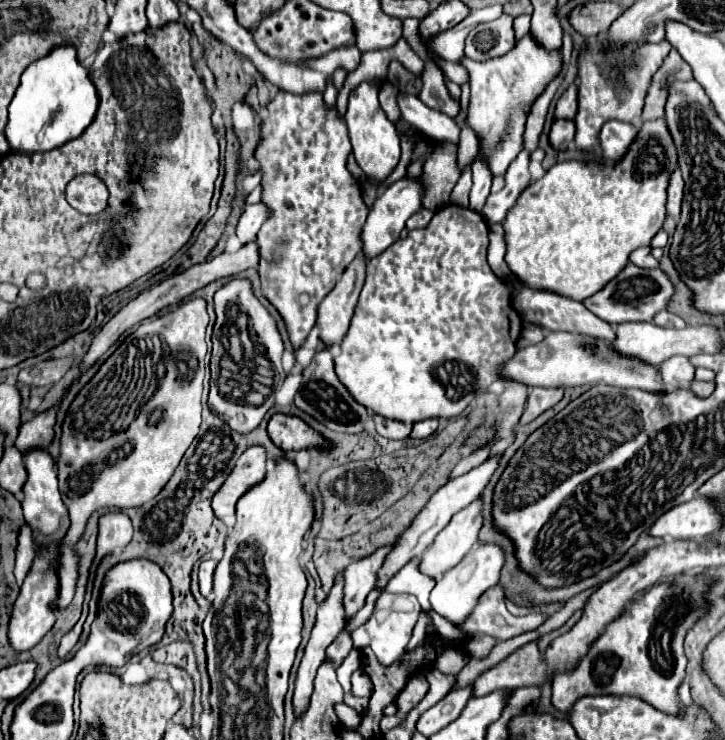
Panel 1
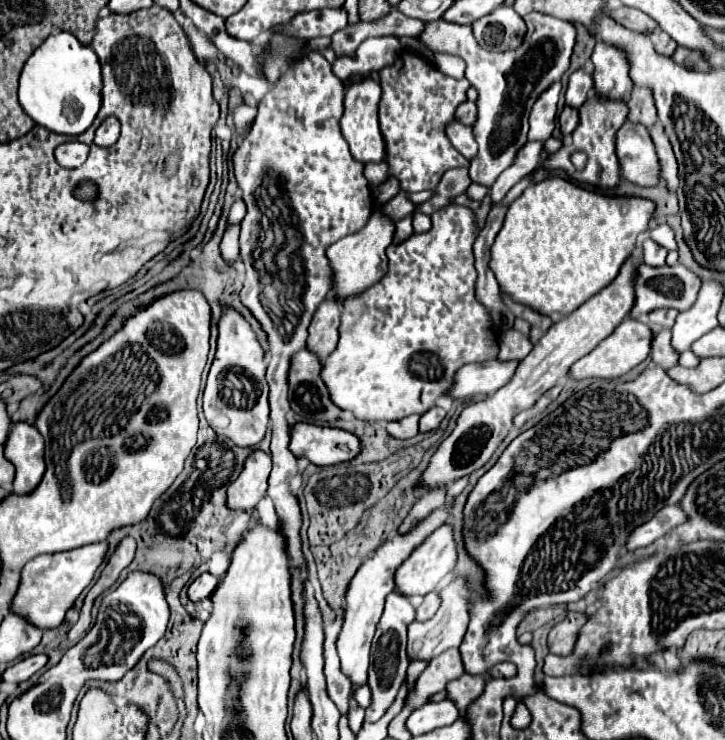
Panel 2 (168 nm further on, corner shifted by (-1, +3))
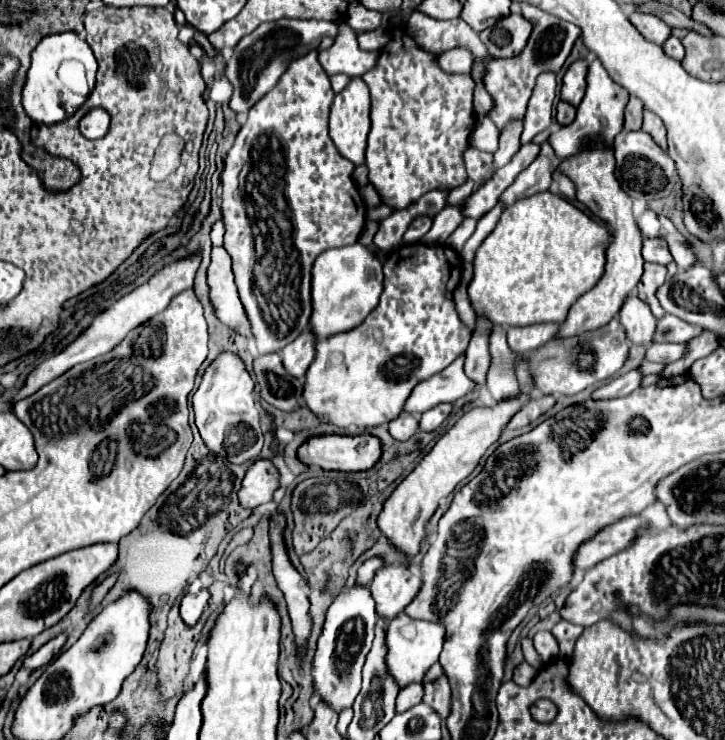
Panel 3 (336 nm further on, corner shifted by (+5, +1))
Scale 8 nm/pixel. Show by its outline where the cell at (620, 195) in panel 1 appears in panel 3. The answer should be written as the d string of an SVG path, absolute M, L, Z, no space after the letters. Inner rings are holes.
M542 191L532 197L516 201L504 209L496 229L484 239L474 259L474 279L468 285L468 297L476 313L486 315L496 325L534 325L534 323L564 323L572 303L590 291L604 275L606 249L612 233L606 225L596 223L582 209L564 197Z

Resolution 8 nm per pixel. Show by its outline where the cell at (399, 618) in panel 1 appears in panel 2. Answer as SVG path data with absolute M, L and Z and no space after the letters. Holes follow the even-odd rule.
M392 591L386 597L386 607L382 613L382 619L378 623L374 641L372 641L372 657L370 657L370 669L368 669L368 687L372 693L372 705L366 707L366 723L376 723L388 707L394 703L404 677L406 677L406 667L408 667L408 657L406 657L406 627L415 620L416 609L410 603L408 597Z

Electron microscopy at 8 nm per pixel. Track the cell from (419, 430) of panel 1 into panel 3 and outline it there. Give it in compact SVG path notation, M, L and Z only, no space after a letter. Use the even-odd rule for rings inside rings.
M442 403L440 407L432 407L428 409L426 413L422 413L422 419L420 419L420 431L434 431L450 413L452 405L448 403Z

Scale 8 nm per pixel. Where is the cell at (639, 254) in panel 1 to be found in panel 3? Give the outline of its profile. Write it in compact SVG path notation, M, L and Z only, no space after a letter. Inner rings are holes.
M644 239L642 241L642 257L644 257L644 261L658 263L658 265L666 265L672 261L668 245L662 239Z

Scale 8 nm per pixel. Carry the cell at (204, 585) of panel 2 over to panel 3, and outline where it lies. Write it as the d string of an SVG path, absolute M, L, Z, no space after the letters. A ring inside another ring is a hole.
M200 591L196 595L192 595L192 593L184 595L182 605L180 605L180 615L184 617L186 623L190 623L190 627L198 621L198 617L202 615L206 603L208 603L208 591Z

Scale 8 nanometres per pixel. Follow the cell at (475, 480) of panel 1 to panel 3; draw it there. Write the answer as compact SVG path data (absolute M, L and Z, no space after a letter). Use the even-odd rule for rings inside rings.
M354 583L350 591L342 591L340 595L336 595L326 613L326 623L318 639L318 649L312 663L312 677L316 695L332 703L332 709L338 713L340 709L350 707L360 693L362 665L374 639L376 619L376 603L372 599L370 587L358 583Z

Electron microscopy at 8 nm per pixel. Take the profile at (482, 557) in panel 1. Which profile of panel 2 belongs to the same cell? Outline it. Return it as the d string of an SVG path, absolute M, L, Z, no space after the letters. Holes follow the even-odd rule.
M456 579L446 589L440 591L440 597L442 597L442 605L430 621L424 621L424 623L412 621L408 625L408 649L406 651L408 651L410 661L430 661L438 657L440 653L444 653L446 649L460 647L462 643L462 637L468 627L468 603L472 599L472 591L464 587L462 579Z

